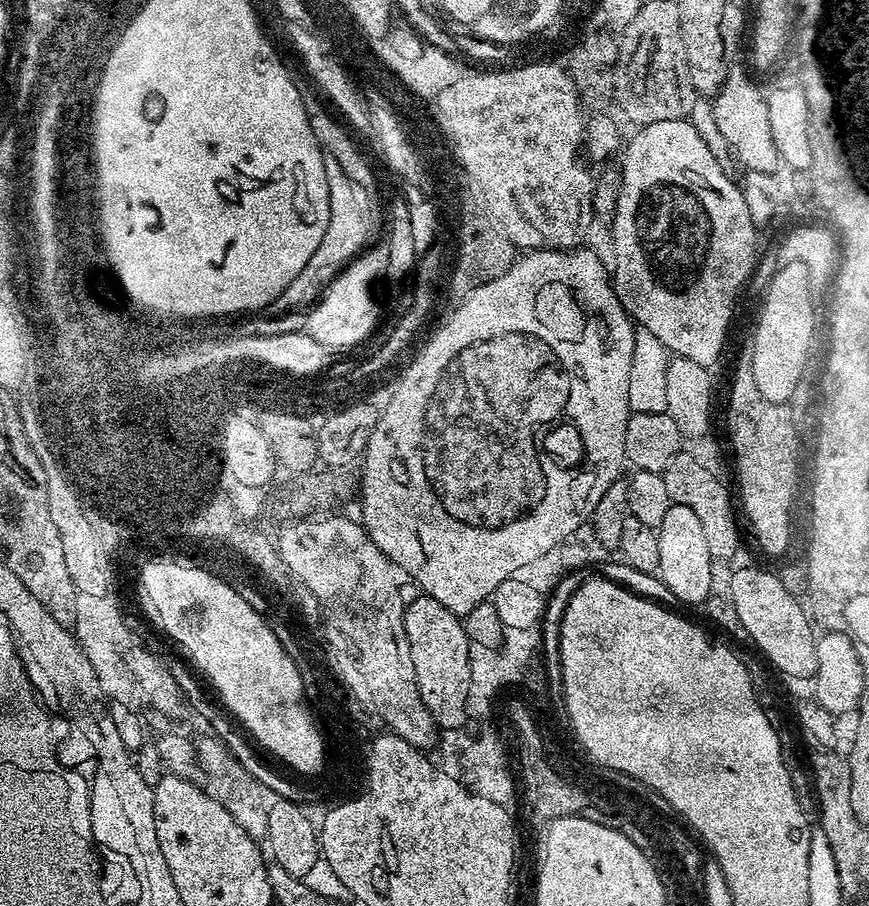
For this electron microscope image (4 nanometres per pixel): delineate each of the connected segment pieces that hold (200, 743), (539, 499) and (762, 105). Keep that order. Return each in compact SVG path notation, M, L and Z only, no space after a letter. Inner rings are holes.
M197 735L194 740L198 762L202 766L204 775L203 787L222 806L226 806L226 810L230 810L230 818L234 818L234 822L238 822L238 826L242 826L246 834L250 834L257 842L263 841L268 834L270 810L278 798L277 794L254 778L216 736L205 735L200 737Z
M588 246L579 248L569 248L561 250L558 248L538 248L528 250L525 258L518 265L513 266L512 272L503 274L502 277L494 278L487 286L477 294L472 296L472 301L464 304L464 309L456 315L456 320L452 320L448 324L448 328L443 328L439 335L432 339L432 343L426 345L423 357L416 360L416 368L410 370L405 369L401 373L403 383L400 388L396 388L396 392L392 395L392 404L388 404L388 408L382 413L382 419L376 428L376 436L372 436L372 448L368 448L368 457L365 458L365 473L360 480L360 491L358 499L364 507L364 517L362 523L368 532L368 537L374 542L374 546L378 546L378 550L382 550L382 554L386 554L386 558L390 558L400 569L405 577L413 576L416 584L420 587L419 591L425 596L435 596L438 602L442 602L446 606L446 610L451 612L466 613L474 610L476 604L480 604L486 598L492 598L498 586L502 582L515 577L518 566L526 566L526 562L534 562L534 558L539 558L541 554L546 554L546 550L554 550L554 546L564 543L565 540L575 537L580 527L587 525L592 519L592 511L598 506L598 502L602 502L602 494L606 494L606 490L613 482L621 479L620 471L626 468L626 457L624 447L626 446L626 426L628 425L628 417L632 412L630 406L630 358L634 356L634 338L636 331L634 329L634 321L629 316L627 310L622 306L622 302L616 296L616 289L612 287L612 277L609 269L588 249Z
M736 70L729 71L728 79L712 100L714 118L732 147L733 153L741 165L744 164L752 174L772 174L776 164L781 163L780 151L775 144L775 136L771 132L770 110L767 109L765 93L756 89L756 84L748 76Z

